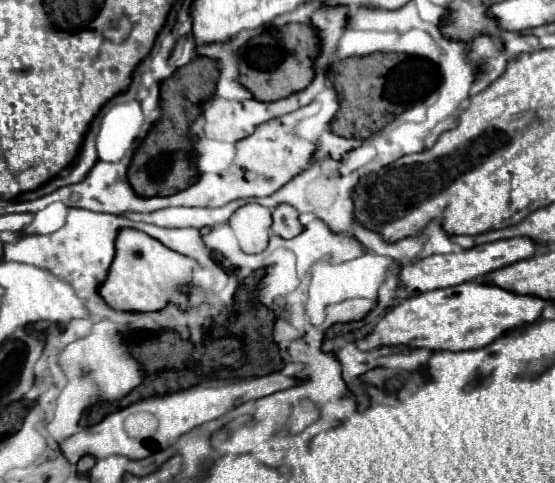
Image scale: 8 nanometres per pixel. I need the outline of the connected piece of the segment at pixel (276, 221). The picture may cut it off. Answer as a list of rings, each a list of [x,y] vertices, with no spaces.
[[[278,205],[272,211],[272,231],[284,239],[292,239],[302,231],[302,225],[298,221],[298,211],[292,205]]]

